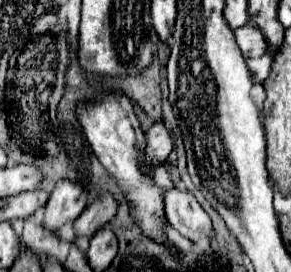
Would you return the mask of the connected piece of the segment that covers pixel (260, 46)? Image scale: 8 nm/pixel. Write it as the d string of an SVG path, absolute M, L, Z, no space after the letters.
M244 25L240 29L234 31L238 45L244 53L244 57L260 57L264 53L268 53L268 41L262 35L258 25Z

